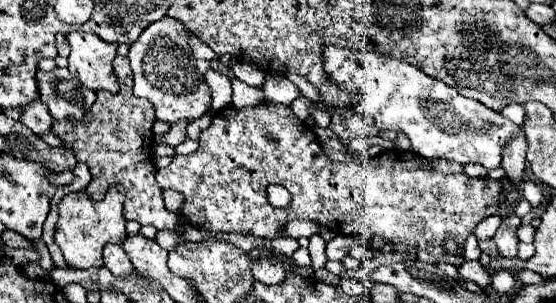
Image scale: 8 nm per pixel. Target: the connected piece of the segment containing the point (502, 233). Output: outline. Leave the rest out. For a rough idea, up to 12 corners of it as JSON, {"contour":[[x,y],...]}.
{"contour":[[521,218],[512,220],[494,234],[500,254],[514,258],[518,254],[516,230]]}

